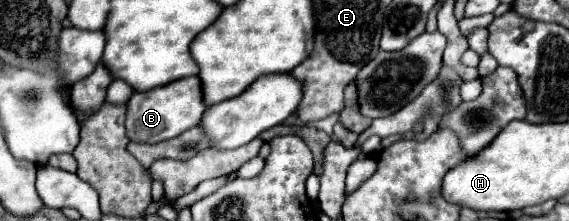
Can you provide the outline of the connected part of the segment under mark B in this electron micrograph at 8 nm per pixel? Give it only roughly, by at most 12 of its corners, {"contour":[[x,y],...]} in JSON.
{"contour":[[198,76],[134,92],[126,136],[156,144],[198,126]]}

